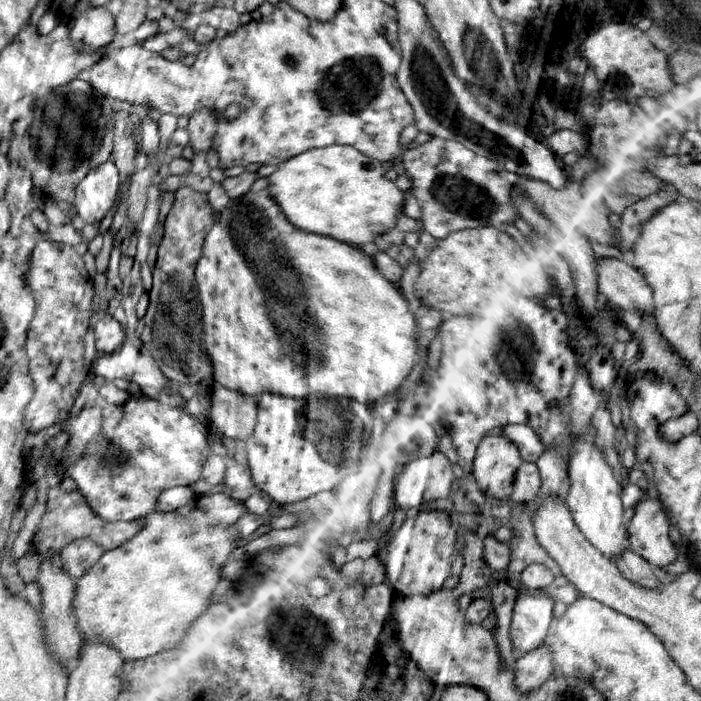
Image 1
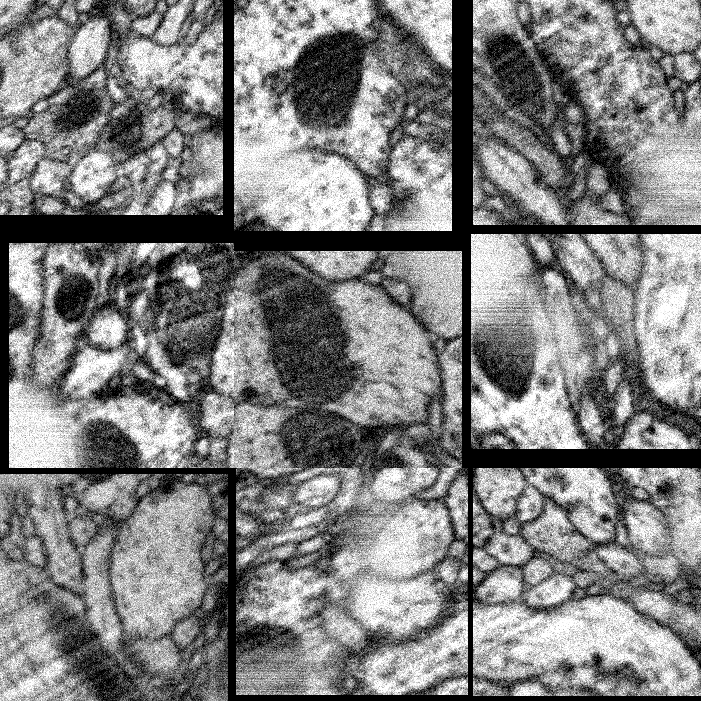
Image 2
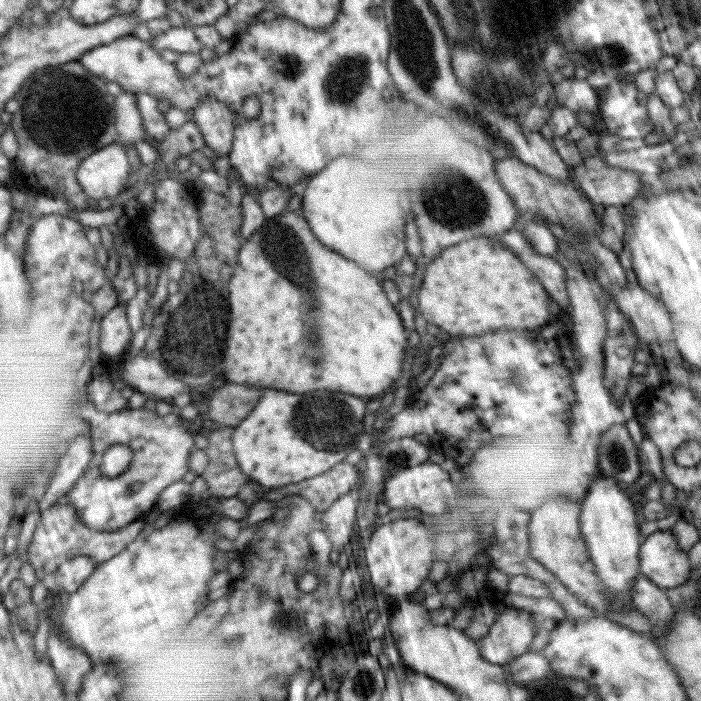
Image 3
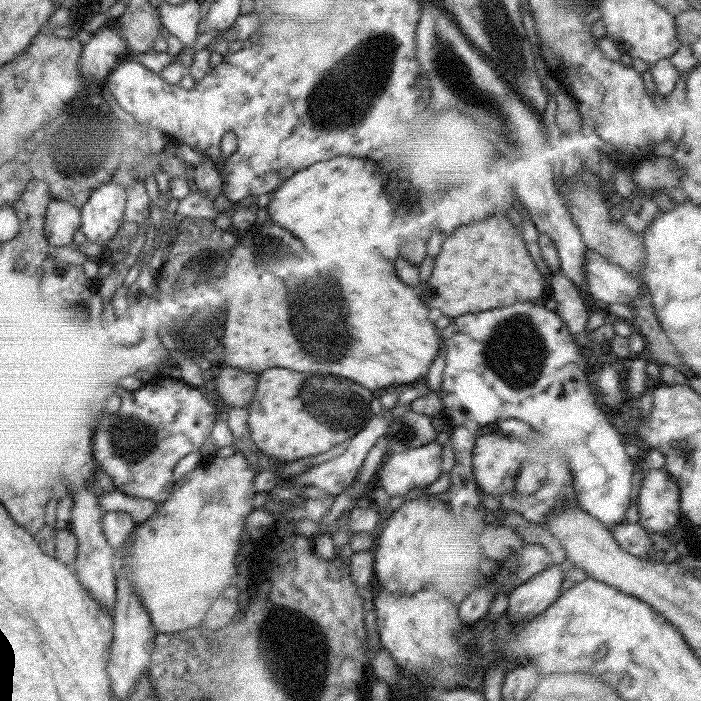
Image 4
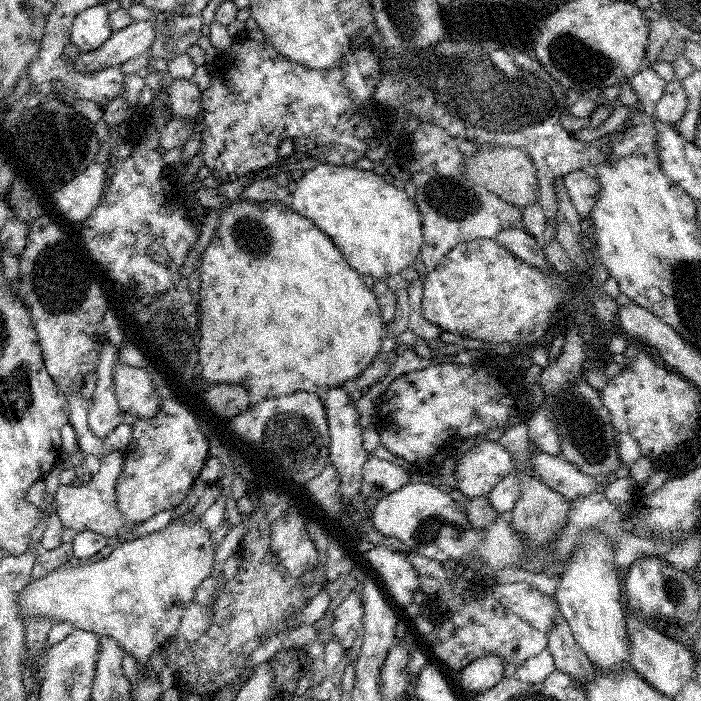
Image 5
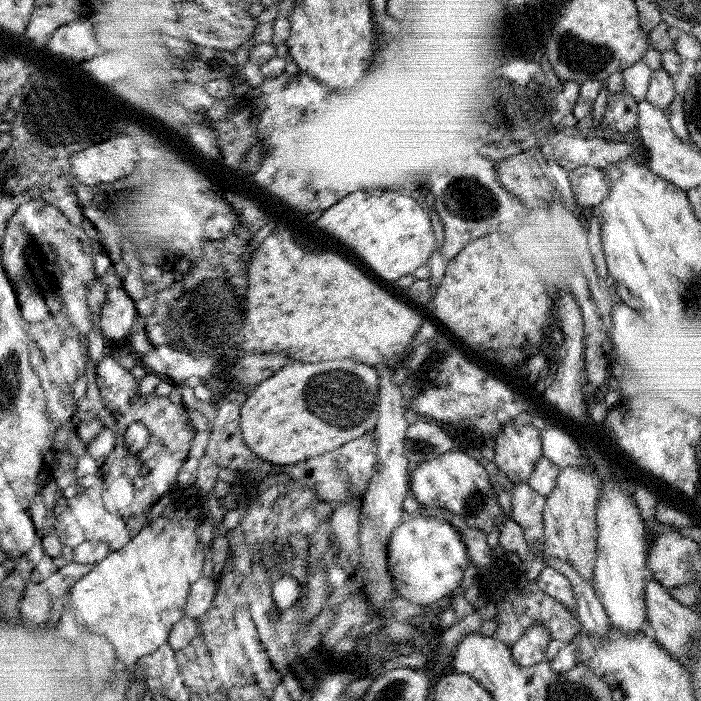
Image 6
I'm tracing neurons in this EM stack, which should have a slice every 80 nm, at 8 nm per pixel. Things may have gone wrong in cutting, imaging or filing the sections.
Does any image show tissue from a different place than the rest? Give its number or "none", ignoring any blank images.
none

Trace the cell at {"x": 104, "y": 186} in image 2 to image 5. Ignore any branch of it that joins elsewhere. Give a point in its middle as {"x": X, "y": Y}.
{"x": 77, "y": 200}

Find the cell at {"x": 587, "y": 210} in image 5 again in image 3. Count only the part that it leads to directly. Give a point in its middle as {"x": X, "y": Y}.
{"x": 601, "y": 184}

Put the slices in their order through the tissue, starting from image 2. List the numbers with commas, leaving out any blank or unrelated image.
2, 4, 1, 3, 6, 5

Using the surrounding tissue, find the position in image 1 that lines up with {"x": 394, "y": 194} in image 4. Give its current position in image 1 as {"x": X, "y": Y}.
{"x": 390, "y": 187}

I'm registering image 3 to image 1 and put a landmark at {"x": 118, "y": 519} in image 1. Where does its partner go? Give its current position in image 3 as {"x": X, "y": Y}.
{"x": 113, "y": 527}

